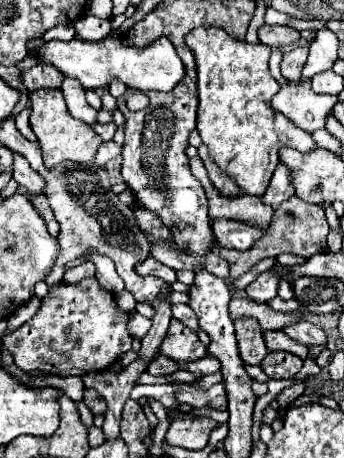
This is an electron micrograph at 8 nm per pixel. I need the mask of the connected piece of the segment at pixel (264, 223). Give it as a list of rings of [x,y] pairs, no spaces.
[[[200,157],[190,159],[190,171],[202,183],[202,187],[206,191],[210,221],[214,221],[218,217],[226,217],[226,219],[234,219],[234,221],[242,221],[242,223],[260,227],[260,229],[268,229],[274,211],[270,205],[264,205],[260,201],[260,197],[250,197],[250,195],[240,195],[236,199],[220,197],[220,193],[216,193],[216,187],[208,179]]]

